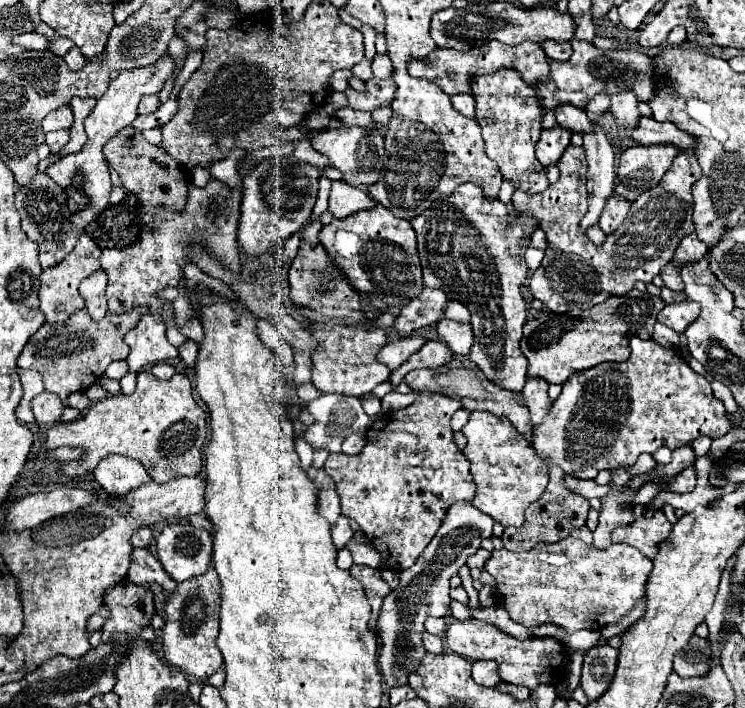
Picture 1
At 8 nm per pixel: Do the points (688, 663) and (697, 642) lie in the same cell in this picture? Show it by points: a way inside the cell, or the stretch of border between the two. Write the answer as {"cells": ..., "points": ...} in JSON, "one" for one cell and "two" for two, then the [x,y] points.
{"cells":"one","points":[[695,653]]}

